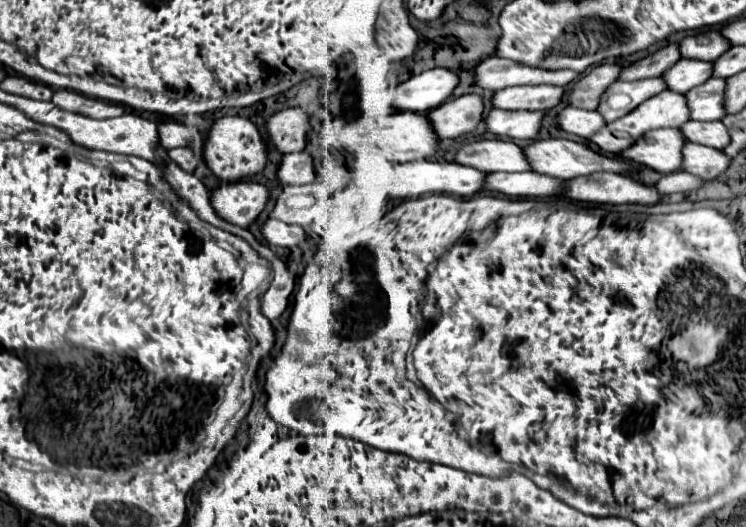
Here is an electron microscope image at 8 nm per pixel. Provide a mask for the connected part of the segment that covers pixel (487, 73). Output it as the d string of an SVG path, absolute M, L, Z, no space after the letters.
M488 57L474 69L474 79L480 87L498 91L512 85L560 85L566 87L578 79L576 71L542 71L540 67L526 67L502 57Z

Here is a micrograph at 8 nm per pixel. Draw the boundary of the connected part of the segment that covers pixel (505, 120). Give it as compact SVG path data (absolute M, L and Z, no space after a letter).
M498 111L488 113L488 133L510 139L538 139L546 111Z

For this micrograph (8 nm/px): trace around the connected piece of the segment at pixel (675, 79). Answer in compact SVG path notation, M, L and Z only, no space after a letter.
M680 59L670 71L666 71L662 77L668 85L668 89L676 93L686 93L692 87L698 87L706 83L714 73L714 63L710 61L698 61L698 59Z

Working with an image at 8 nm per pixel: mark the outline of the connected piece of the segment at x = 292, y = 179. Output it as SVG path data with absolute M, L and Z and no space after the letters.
M290 153L282 157L282 165L278 169L278 177L286 185L304 185L314 181L314 163L308 153Z

